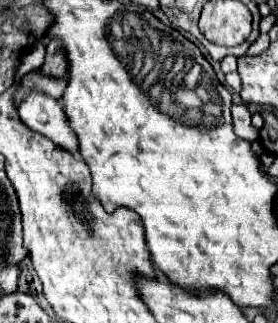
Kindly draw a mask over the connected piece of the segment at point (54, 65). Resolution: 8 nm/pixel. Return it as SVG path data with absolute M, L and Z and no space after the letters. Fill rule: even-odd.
M59 40L49 42L47 54L45 54L45 64L41 66L41 70L51 76L65 76L67 74L67 56L65 56L63 44Z

